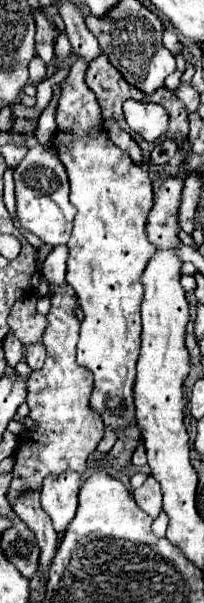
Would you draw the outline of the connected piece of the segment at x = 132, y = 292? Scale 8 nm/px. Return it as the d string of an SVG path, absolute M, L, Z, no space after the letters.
M76 60L70 66L70 74L64 82L60 82L60 96L56 108L56 136L54 148L66 166L70 180L70 202L76 208L74 230L68 240L68 266L66 266L66 282L74 288L78 296L78 304L84 312L84 320L80 324L80 340L78 340L78 364L88 368L94 374L94 392L90 400L92 412L96 412L104 426L118 430L136 424L136 408L134 408L134 376L136 376L136 358L138 358L138 336L140 336L140 304L144 296L144 286L140 282L142 272L146 270L150 258L156 254L156 246L148 240L146 224L148 214L154 206L152 180L146 168L138 168L132 158L122 152L104 130L101 108L96 96L90 88L86 88L84 70L86 66Z

